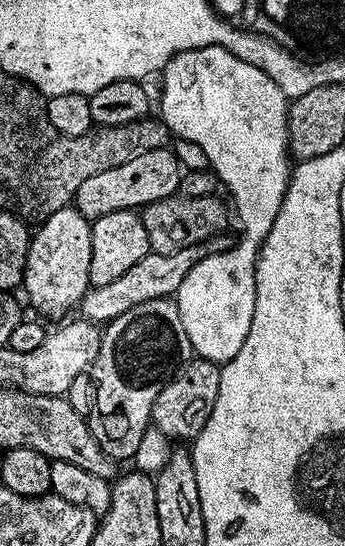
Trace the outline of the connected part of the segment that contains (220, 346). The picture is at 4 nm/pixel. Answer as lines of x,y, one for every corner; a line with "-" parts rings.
218,45
199,47
183,51
166,63
161,80
161,113
160,120
165,122
174,138
191,140
196,146
203,147
209,160
208,168
217,174
217,180
233,196
231,209
235,221
241,224
242,237
234,240
229,248
221,253
210,253
191,271
187,279
179,283
175,294
179,319
183,319
183,328
196,356
224,363
239,355
247,331
251,331
251,319
255,319
255,275
257,274
257,256
261,254
261,244
279,215
279,207
285,198
291,172
291,154
289,152
289,132
287,115
289,101
283,95
279,83
271,75
263,75
259,67
243,63
239,55
231,55

